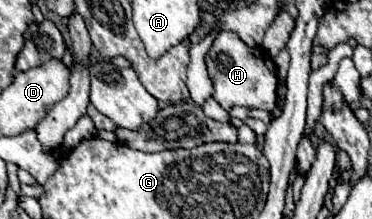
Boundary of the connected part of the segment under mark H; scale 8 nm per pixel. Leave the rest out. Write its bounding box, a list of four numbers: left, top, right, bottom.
[205,31,277,111]

